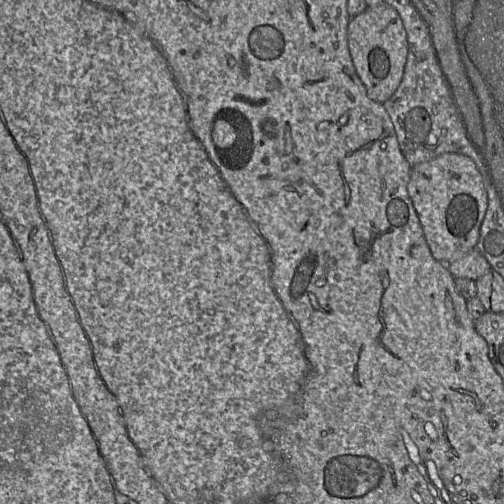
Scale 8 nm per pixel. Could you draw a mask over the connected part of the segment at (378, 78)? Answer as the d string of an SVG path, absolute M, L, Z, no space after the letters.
M386 2L368 8L350 20L347 41L353 65L368 97L383 104L399 87L407 61L407 34L399 13Z

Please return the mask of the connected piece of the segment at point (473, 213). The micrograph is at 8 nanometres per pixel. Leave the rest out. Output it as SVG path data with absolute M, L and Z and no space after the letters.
M445 153L415 165L407 191L434 259L450 263L476 248L488 199L482 175L472 159L458 153Z

